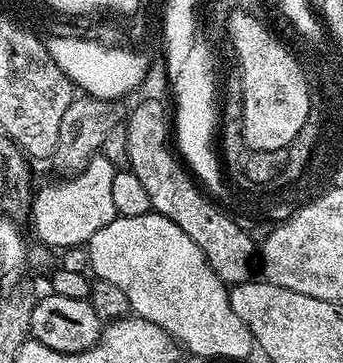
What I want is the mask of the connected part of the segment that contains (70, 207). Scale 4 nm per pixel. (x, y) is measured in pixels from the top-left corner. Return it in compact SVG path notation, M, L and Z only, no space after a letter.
M96 156L83 167L79 173L73 174L63 183L59 189L42 189L33 194L32 197L32 218L34 217L34 233L39 242L43 245L57 247L59 250L67 249L70 246L85 246L100 227L112 223L112 219L118 216L116 206L112 204L112 179L116 168L104 156Z

